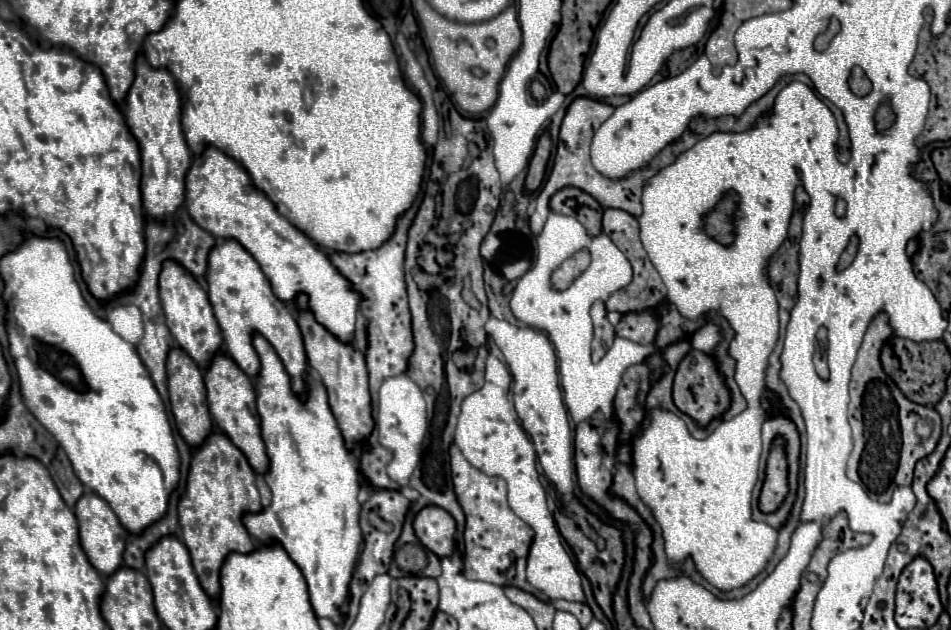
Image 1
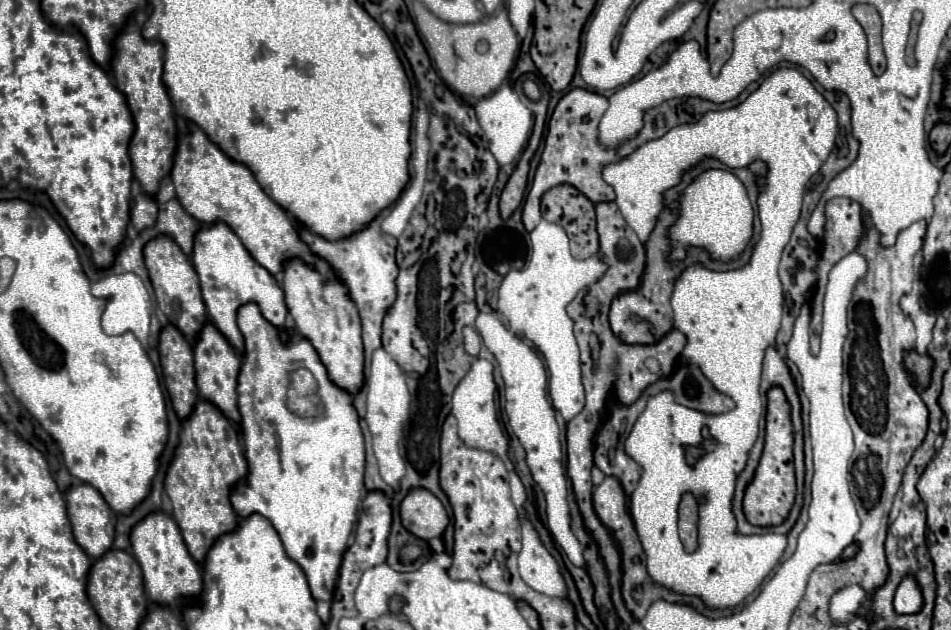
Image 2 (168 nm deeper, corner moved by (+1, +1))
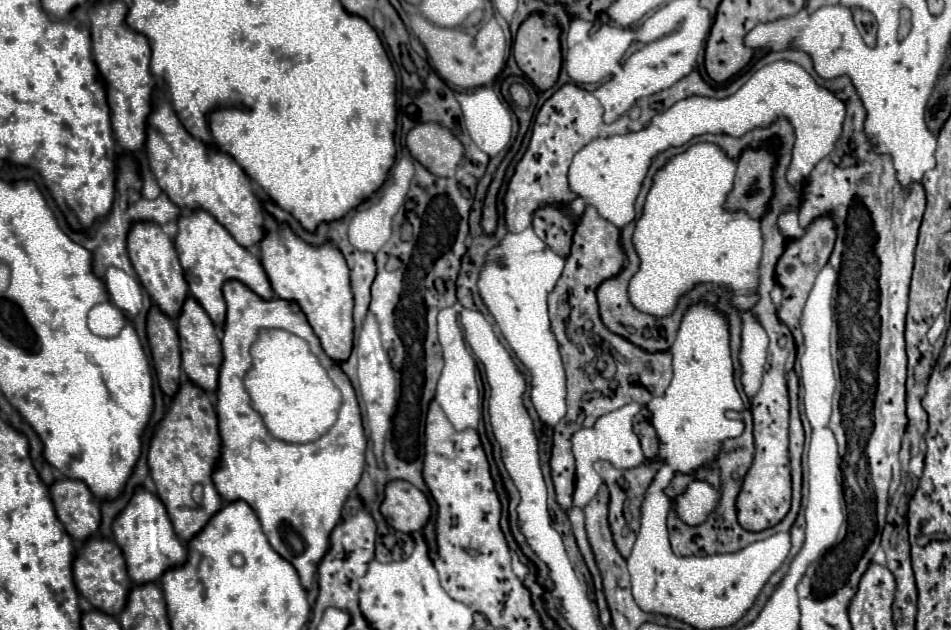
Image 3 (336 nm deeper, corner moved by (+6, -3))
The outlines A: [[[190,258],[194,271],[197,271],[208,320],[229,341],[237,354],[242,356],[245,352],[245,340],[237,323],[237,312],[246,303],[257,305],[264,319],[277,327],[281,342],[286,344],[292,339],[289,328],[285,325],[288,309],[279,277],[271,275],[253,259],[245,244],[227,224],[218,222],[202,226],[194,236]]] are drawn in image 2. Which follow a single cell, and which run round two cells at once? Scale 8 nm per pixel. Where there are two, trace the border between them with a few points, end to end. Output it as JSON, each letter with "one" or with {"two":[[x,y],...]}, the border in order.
{"A":"one"}

